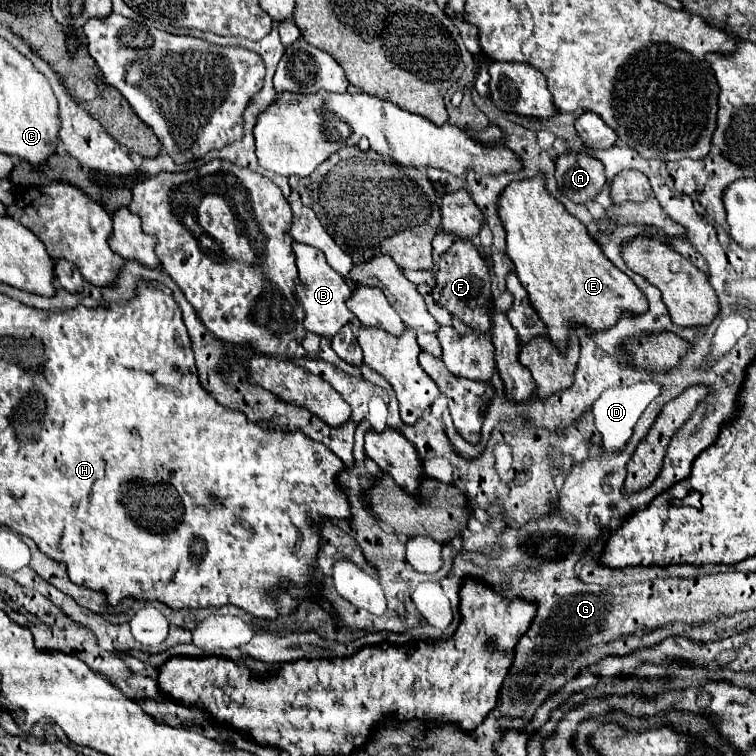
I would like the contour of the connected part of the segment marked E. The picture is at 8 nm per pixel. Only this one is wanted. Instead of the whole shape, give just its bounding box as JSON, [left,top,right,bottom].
[497,174,647,346]

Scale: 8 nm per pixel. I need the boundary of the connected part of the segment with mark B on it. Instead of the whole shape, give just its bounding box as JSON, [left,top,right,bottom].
[293,242,357,338]

